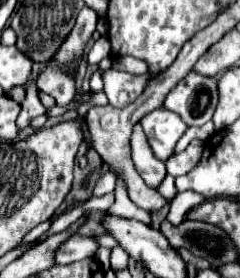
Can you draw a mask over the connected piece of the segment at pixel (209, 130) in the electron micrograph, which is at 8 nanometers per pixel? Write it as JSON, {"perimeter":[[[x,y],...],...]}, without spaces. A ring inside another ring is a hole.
{"perimeter":[[[209,121],[201,127],[188,127],[187,131],[177,142],[174,152],[181,152],[181,150],[185,150],[187,145],[189,145],[190,141],[193,139],[207,141],[207,139],[212,137],[215,133],[216,130],[213,121]]]}

